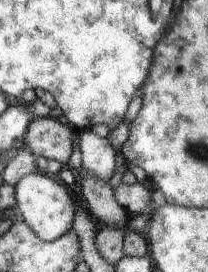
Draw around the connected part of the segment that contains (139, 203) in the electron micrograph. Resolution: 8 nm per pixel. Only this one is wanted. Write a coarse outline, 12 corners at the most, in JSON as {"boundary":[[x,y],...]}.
{"boundary":[[147,183],[116,188],[116,202],[129,215],[152,215]]}

